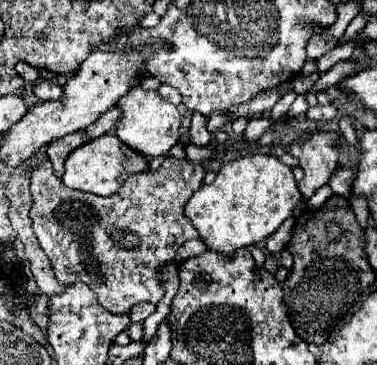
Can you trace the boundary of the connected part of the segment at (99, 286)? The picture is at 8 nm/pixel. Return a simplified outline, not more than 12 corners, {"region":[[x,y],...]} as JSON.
{"region":[[167,156],[103,198],[43,160],[31,220],[111,314],[165,294],[205,168]]}

